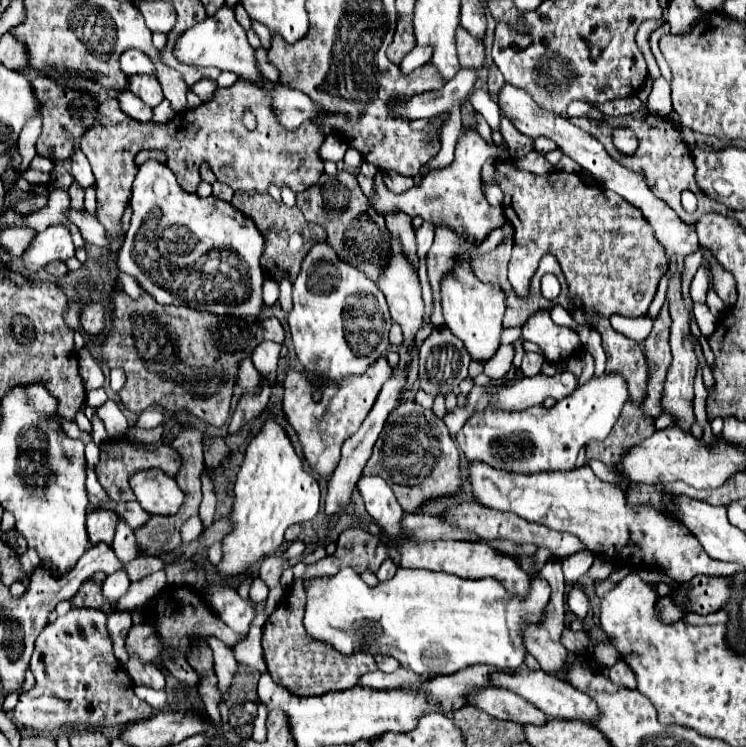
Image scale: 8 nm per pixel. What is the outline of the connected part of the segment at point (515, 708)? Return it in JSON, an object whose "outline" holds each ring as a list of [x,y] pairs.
{"outline":[[[487,688],[487,690],[477,690],[471,696],[473,706],[481,708],[493,718],[499,720],[511,720],[515,724],[533,724],[533,726],[543,726],[547,722],[547,716],[535,708],[531,702],[523,700],[511,690],[505,688]]]}

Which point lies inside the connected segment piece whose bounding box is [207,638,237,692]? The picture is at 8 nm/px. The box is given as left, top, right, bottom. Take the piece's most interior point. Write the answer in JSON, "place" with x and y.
{"place":[225,664]}

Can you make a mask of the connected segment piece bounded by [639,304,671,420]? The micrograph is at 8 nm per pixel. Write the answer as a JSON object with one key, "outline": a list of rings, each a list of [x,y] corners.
{"outline":[[[667,304],[661,308],[659,318],[655,318],[651,334],[643,342],[643,354],[647,362],[647,394],[645,402],[641,402],[641,410],[649,418],[659,416],[659,398],[663,398],[663,382],[667,370],[671,366],[671,350],[669,350],[669,326],[671,316]]]}

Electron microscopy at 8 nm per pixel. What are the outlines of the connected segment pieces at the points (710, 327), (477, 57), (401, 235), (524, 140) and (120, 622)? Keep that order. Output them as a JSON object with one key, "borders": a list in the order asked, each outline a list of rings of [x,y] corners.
{"borders":[[[[697,304],[697,306],[693,308],[693,312],[695,312],[695,320],[697,320],[697,324],[699,324],[699,330],[701,330],[703,338],[709,340],[711,334],[715,332],[715,322],[717,322],[715,316],[709,312],[709,308],[707,308],[705,304]]],[[[459,28],[455,34],[455,42],[457,42],[457,56],[459,56],[461,68],[471,66],[473,70],[479,70],[485,66],[485,44],[483,44],[483,40],[471,38],[471,34],[467,30]]],[[[387,214],[385,216],[385,222],[387,222],[387,228],[391,232],[391,236],[399,238],[399,242],[403,244],[403,248],[407,250],[409,258],[415,262],[415,266],[419,264],[419,258],[415,254],[417,250],[417,244],[415,244],[415,230],[411,226],[411,216],[407,214]]],[[[501,115],[500,132],[508,144],[511,157],[523,157],[533,150],[533,139],[521,134],[503,115]]],[[[129,610],[111,612],[107,618],[107,630],[109,630],[109,636],[113,640],[115,656],[119,658],[121,664],[125,664],[129,658],[127,648],[125,648],[125,638],[127,638],[127,630],[131,630],[131,612]]]]}

